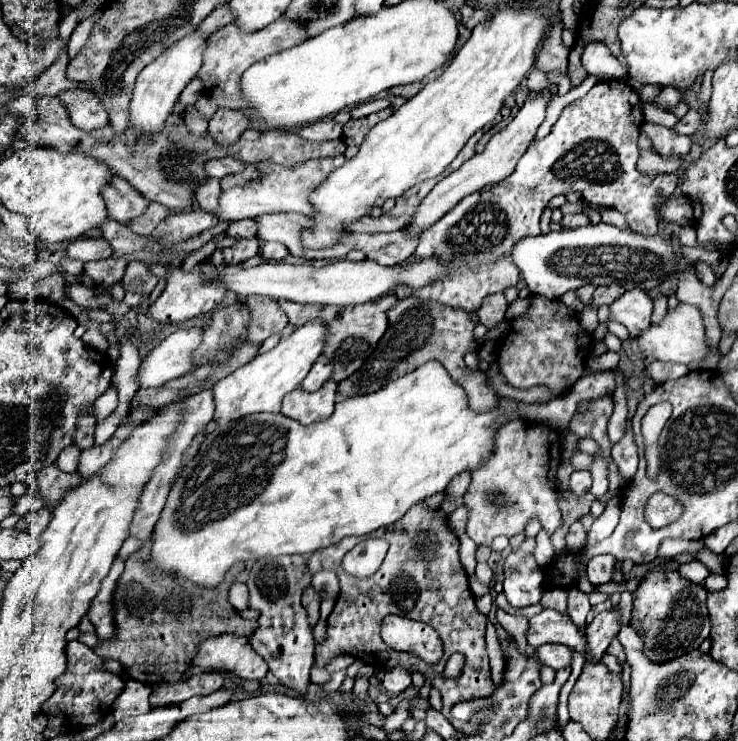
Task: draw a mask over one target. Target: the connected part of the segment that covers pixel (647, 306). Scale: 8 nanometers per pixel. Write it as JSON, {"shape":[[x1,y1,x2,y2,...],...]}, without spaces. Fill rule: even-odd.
{"shape":[[633,288,615,300,610,308,610,320,621,322,633,338,651,326,653,300,645,290]]}

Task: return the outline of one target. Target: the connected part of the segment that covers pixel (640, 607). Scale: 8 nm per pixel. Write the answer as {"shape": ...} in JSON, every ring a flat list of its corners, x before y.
{"shape":[[657,566,645,574,637,588,637,598,633,600,631,624,645,638,645,652,653,662,667,662,685,652,697,650,697,646,709,636,709,616,705,606,705,588,695,586,681,578,677,572]]}

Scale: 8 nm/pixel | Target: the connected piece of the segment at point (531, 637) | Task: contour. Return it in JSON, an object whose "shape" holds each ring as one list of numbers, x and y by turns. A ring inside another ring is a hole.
{"shape":[[543,610,541,614,529,620,527,642,533,648,539,648,541,644,557,642,573,650,579,650,583,656,587,656,585,654,585,626,577,626,567,614,561,614,557,610]]}

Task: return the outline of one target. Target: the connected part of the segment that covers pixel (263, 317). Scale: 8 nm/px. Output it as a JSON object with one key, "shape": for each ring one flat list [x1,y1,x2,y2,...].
{"shape":[[247,296,245,306,249,308,249,334,251,342,261,344,275,332,281,332,287,324,285,312,271,296]]}

